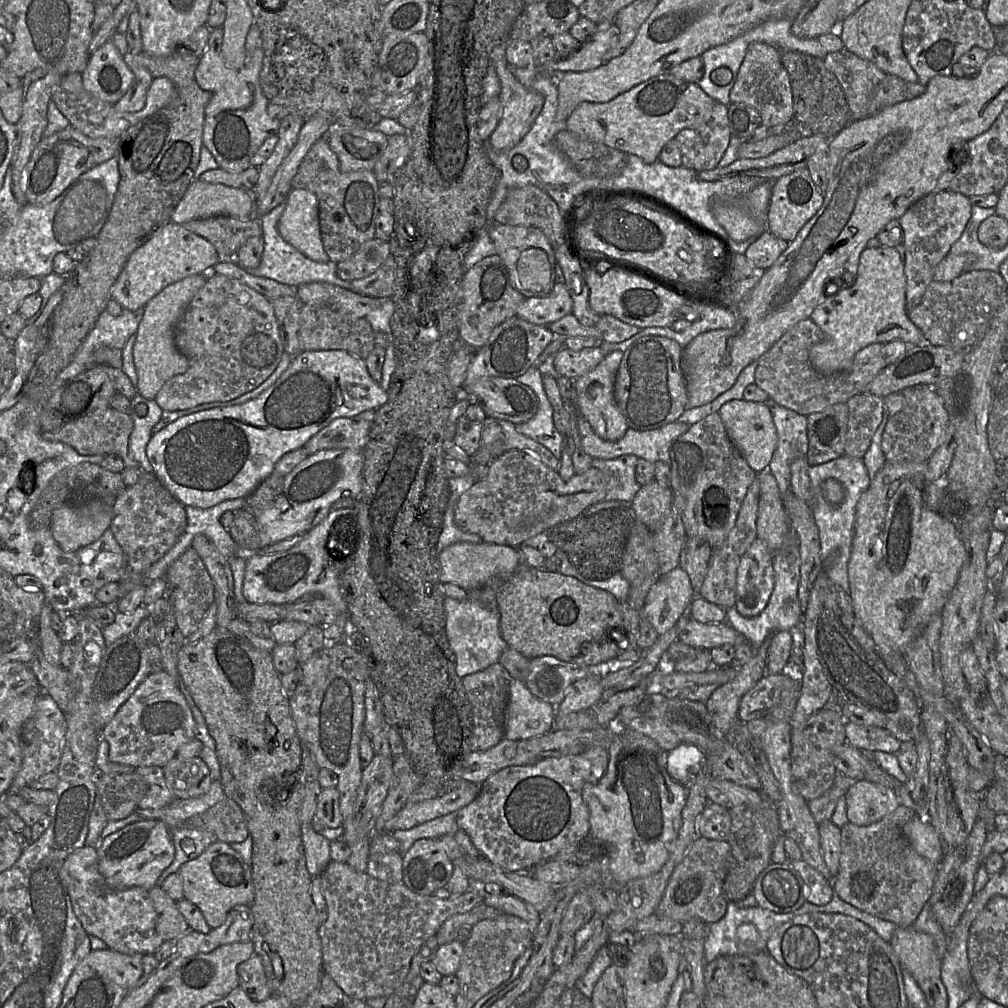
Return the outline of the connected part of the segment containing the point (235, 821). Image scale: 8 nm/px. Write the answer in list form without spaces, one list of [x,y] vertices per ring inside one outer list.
[[[226,796],[201,815],[191,817],[186,822],[187,827],[210,831],[218,841],[228,844],[243,842],[249,836],[241,808]]]

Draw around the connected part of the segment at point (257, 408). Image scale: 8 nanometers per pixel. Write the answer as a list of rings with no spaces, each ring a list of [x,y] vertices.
[[[319,350],[302,351],[292,359],[292,362],[279,377],[279,379],[268,389],[262,392],[257,398],[248,400],[242,404],[213,408],[200,411],[177,419],[166,427],[153,434],[146,448],[146,455],[152,466],[154,475],[165,486],[165,488],[184,506],[206,509],[215,506],[223,501],[243,498],[246,499],[256,487],[274,471],[274,466],[279,459],[288,452],[302,448],[309,439],[327,426],[331,421],[341,417],[353,417],[365,410],[377,410],[388,399],[388,393],[380,383],[370,376],[365,360],[352,353],[341,350]]]

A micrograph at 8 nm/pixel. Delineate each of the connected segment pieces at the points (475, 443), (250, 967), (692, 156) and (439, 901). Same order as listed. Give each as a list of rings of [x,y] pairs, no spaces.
[[[471,403],[456,422],[457,429],[452,443],[470,457],[481,446],[481,431],[486,417],[485,411],[478,403]]]
[[[255,953],[237,967],[239,987],[253,1001],[264,1001],[273,996],[262,960]]]
[[[716,102],[705,123],[695,129],[681,130],[674,139],[681,151],[682,166],[699,172],[718,166],[730,138],[728,106]]]
[[[330,861],[320,875],[328,918],[318,928],[323,969],[351,999],[388,997],[405,980],[413,956],[442,924],[455,914],[469,912],[483,902],[480,887],[448,897],[419,895],[402,883],[388,883],[357,872],[347,863]]]

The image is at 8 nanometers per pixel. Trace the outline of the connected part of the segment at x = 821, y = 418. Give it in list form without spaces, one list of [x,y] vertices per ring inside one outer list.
[[[838,403],[807,416],[810,466],[820,465],[844,455],[848,428],[848,406]]]

